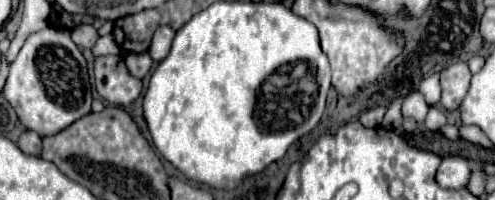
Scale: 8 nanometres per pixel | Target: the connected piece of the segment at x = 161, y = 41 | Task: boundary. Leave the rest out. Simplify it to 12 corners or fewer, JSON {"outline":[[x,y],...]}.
{"outline":[[169,26],[155,30],[149,56],[155,62],[169,54],[173,32]]}

